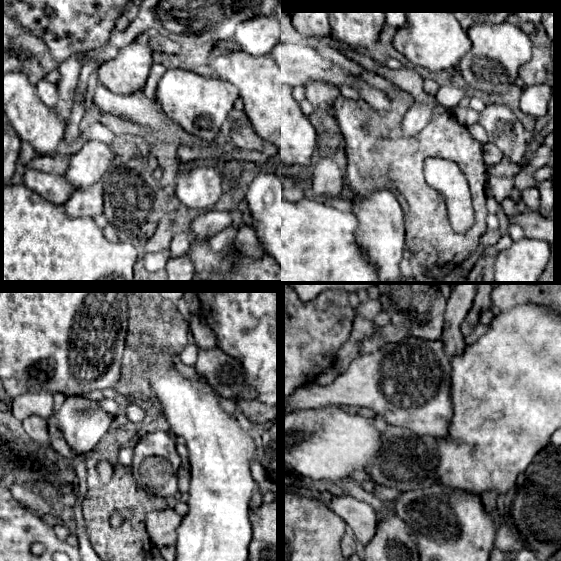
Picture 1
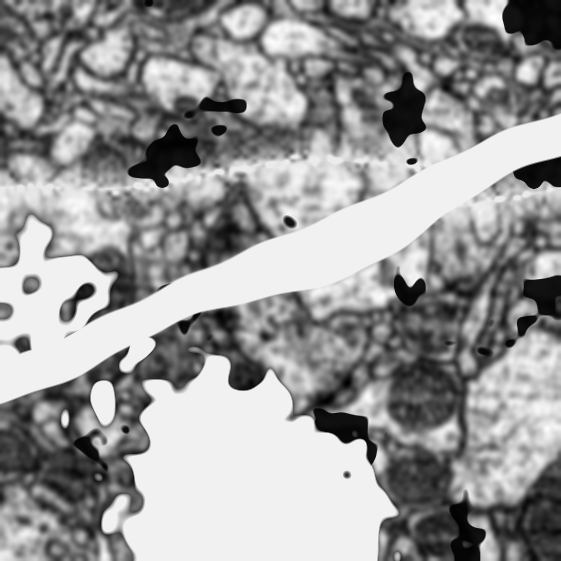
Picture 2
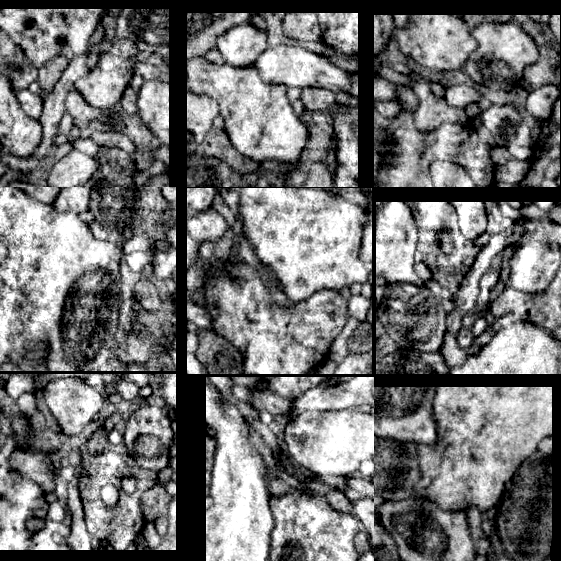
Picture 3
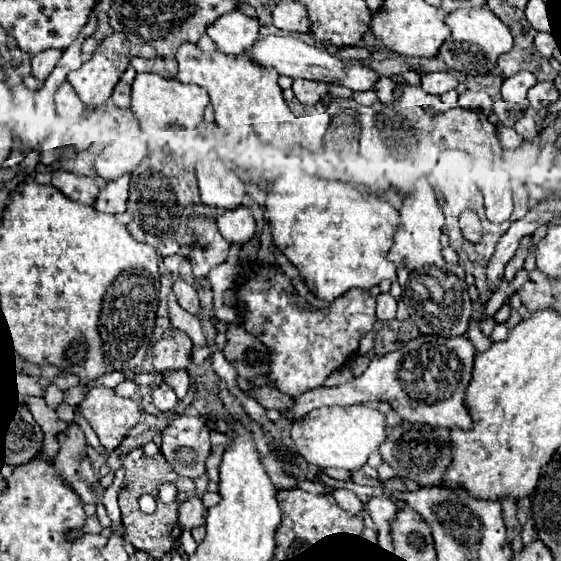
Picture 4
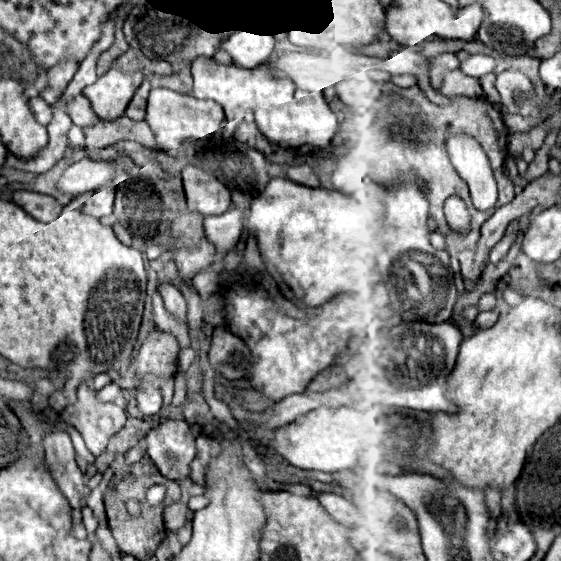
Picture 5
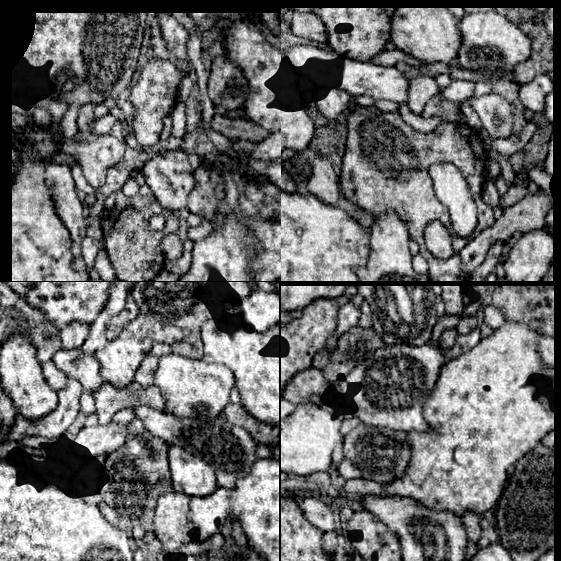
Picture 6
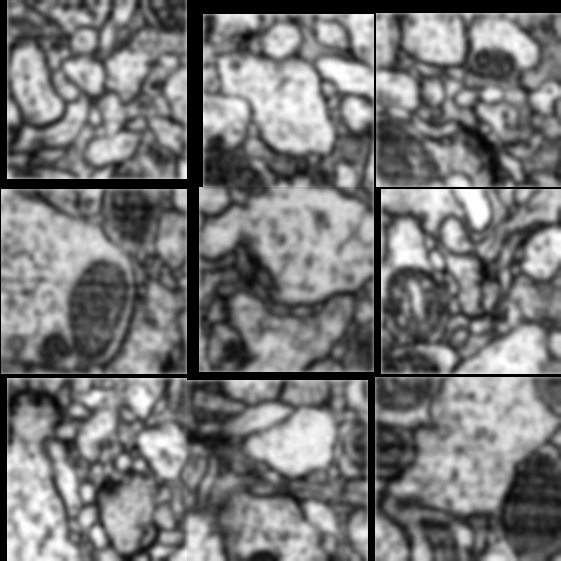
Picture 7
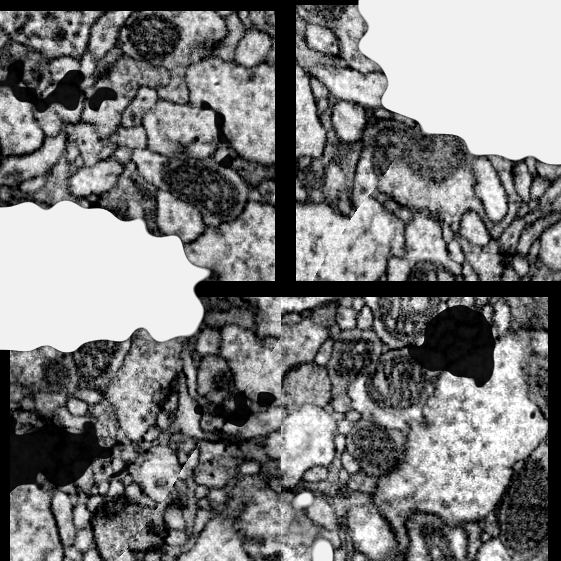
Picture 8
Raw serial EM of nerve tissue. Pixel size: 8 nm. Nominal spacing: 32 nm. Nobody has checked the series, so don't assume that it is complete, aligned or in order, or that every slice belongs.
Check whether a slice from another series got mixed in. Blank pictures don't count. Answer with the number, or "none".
none

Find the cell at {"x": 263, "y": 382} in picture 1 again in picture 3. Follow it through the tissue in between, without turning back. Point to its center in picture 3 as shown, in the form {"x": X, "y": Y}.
{"x": 279, "y": 347}

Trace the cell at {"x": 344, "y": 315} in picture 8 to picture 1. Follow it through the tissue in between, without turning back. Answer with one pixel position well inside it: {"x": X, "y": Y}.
{"x": 370, "y": 309}

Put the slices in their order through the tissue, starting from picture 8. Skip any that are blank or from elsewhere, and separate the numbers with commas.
8, 7, 6, 5, 4, 3, 2, 1

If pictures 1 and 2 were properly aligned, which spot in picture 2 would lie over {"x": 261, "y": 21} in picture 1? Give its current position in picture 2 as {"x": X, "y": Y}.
{"x": 245, "y": 8}

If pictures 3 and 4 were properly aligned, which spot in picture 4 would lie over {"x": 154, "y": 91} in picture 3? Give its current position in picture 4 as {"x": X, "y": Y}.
{"x": 146, "y": 84}

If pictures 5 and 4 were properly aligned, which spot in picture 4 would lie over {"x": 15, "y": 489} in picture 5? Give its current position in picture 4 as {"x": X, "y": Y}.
{"x": 29, "y": 486}

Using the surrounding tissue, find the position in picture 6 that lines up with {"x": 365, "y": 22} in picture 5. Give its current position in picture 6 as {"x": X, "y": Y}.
{"x": 372, "y": 31}

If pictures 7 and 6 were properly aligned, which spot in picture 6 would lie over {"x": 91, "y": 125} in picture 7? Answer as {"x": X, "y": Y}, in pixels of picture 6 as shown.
{"x": 83, "y": 415}

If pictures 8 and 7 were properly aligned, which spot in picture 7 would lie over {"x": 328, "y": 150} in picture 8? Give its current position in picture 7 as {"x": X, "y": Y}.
{"x": 338, "y": 146}

